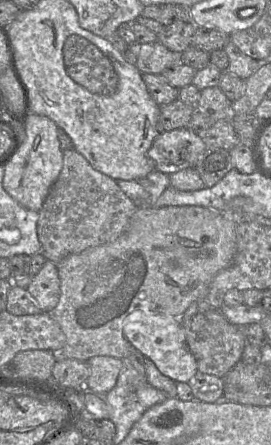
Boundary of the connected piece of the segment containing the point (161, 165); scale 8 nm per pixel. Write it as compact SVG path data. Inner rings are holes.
M187 127L160 133L148 151L155 170L168 175L194 168L206 150L202 138Z

